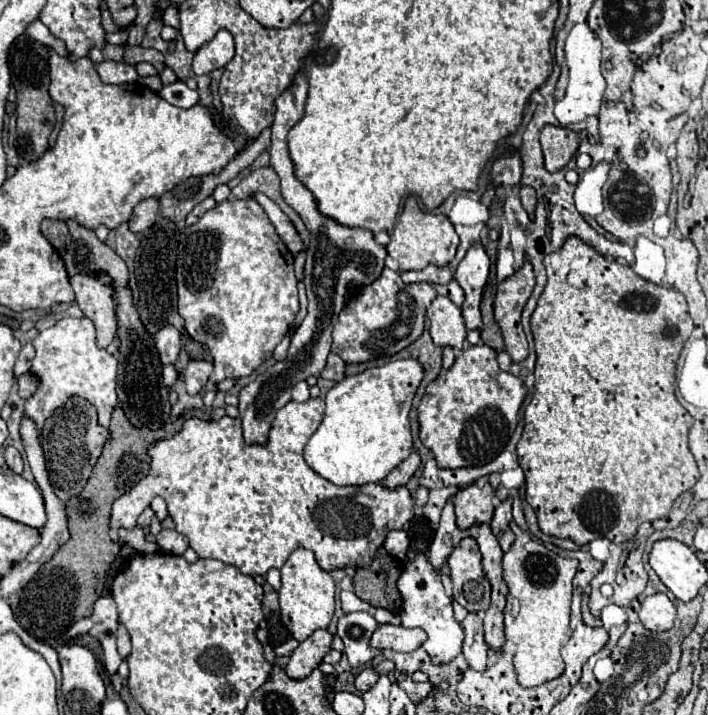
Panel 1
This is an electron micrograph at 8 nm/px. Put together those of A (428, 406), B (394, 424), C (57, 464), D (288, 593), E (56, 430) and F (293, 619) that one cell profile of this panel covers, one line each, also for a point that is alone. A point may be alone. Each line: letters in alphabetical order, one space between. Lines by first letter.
A
B
C E
D F

